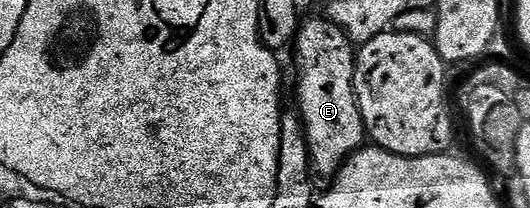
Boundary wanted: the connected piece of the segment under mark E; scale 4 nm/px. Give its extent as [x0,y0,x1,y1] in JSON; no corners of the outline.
[294,17,366,179]

